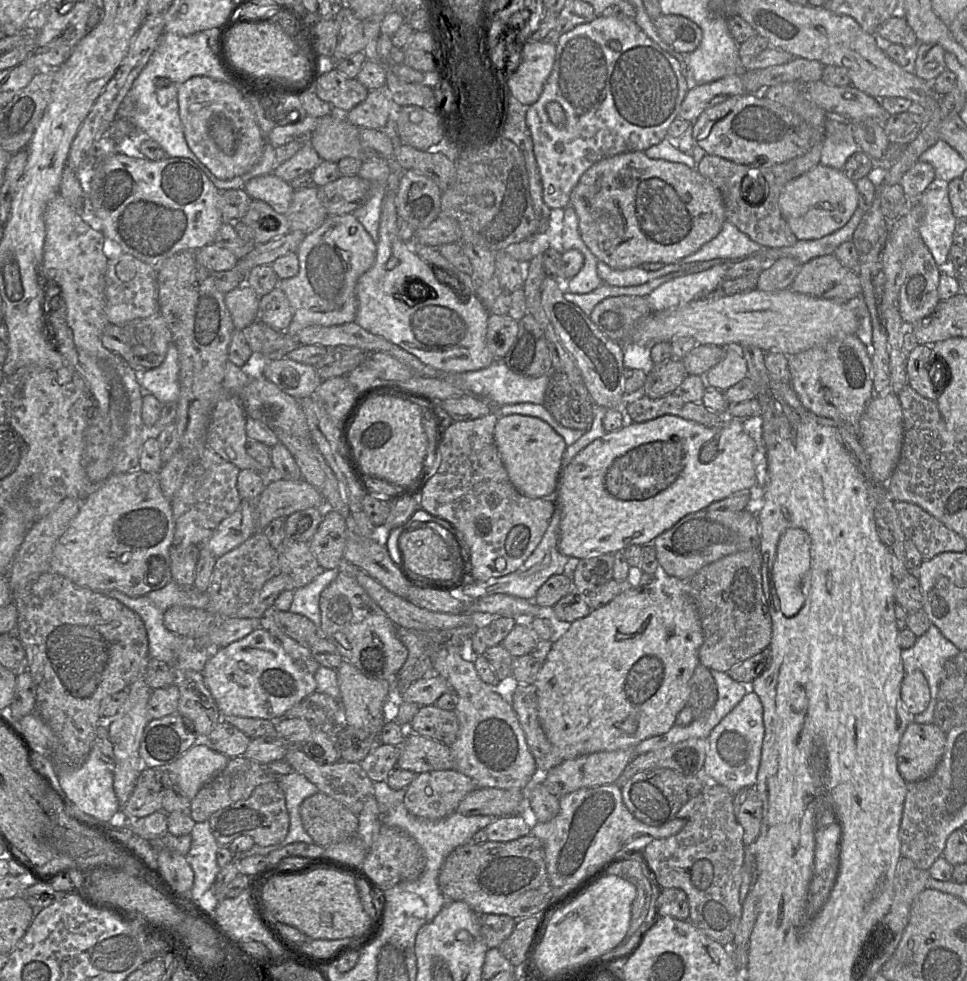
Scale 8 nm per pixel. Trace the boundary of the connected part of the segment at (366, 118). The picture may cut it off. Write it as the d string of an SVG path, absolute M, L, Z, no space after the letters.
M385 83L385 87L370 90L363 102L342 115L345 115L349 123L359 128L382 129L393 114L394 108L395 103Z

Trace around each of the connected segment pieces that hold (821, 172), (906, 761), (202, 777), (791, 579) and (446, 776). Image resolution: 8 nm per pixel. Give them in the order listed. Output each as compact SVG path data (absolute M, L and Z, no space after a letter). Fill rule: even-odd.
M817 164L786 183L779 197L783 218L798 240L819 239L842 228L858 208L855 182L843 170Z
M911 722L897 751L898 770L906 783L930 777L945 751L946 734L935 724Z
M197 736L197 742L182 757L168 765L168 772L173 775L173 781L183 795L191 801L207 782L227 766L229 760L230 758L226 755L211 749L205 743L201 743Z
M789 528L780 537L775 559L769 571L769 579L780 601L781 612L786 617L795 616L804 605L810 590L810 549L811 538L799 528Z
M454 769L423 772L417 774L406 788L403 803L414 816L438 820L456 812L460 802L476 788L476 783L470 777Z

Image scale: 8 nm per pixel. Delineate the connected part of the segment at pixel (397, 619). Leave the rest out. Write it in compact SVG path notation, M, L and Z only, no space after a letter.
M344 559L337 570L353 577L396 627L417 630L452 629L463 625L469 617L469 615L438 613L417 607L407 599L390 592L363 569Z

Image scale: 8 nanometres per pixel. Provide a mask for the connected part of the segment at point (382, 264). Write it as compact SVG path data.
M387 191L381 204L376 259L356 284L355 322L416 356L441 373L464 373L489 366L495 357L486 343L489 311L475 295L454 290L436 277L434 268L420 258L397 234L395 192Z

